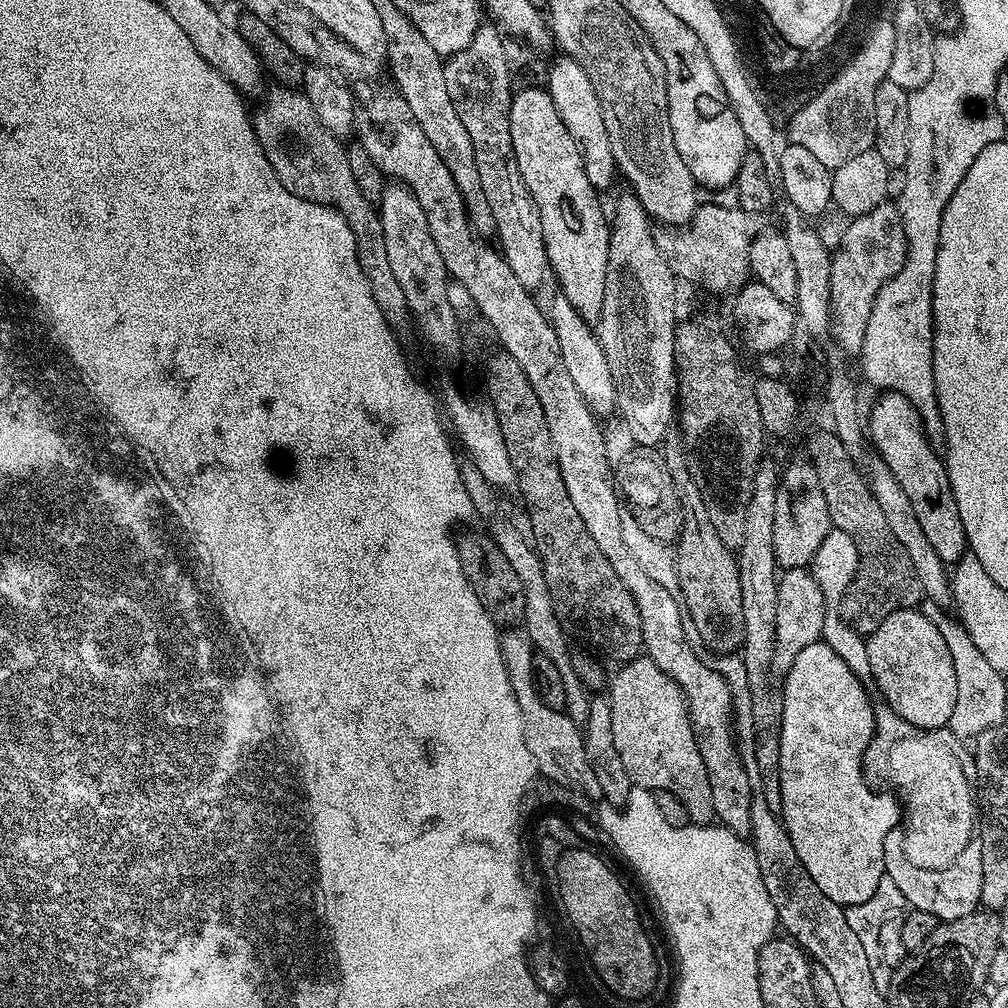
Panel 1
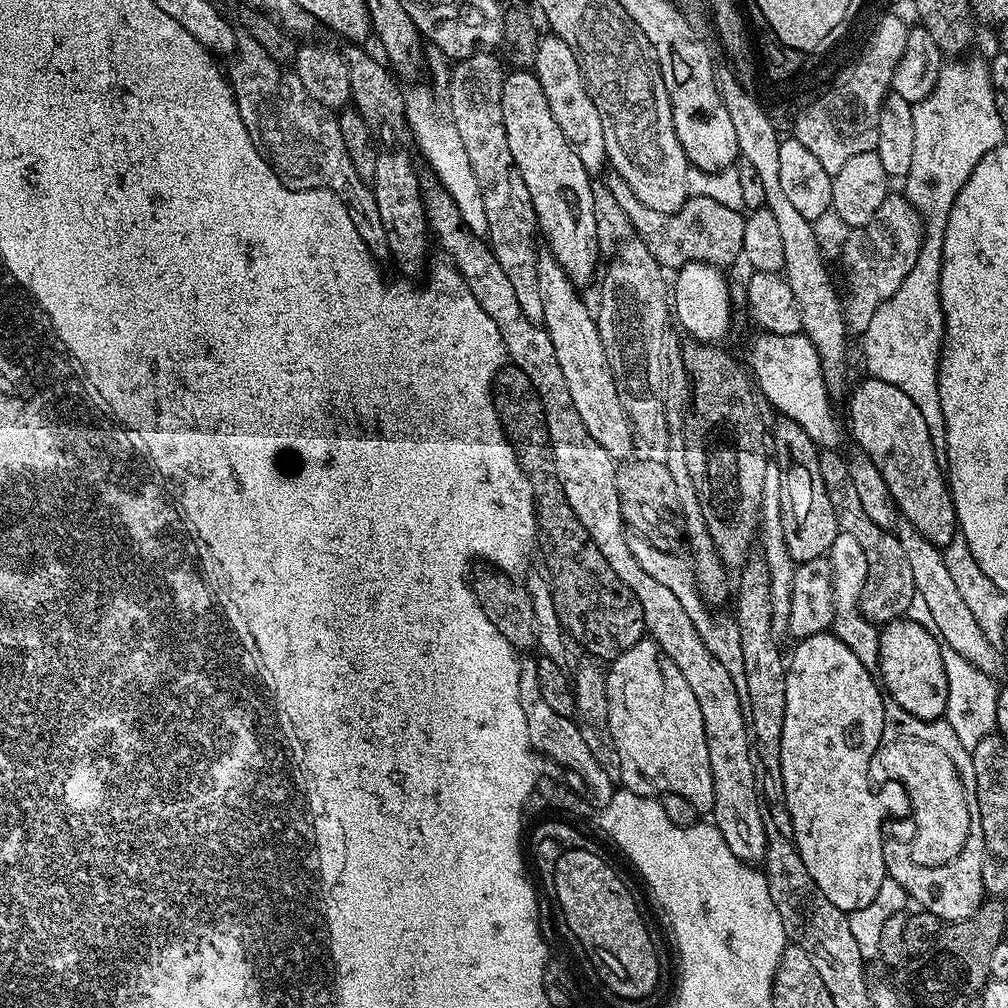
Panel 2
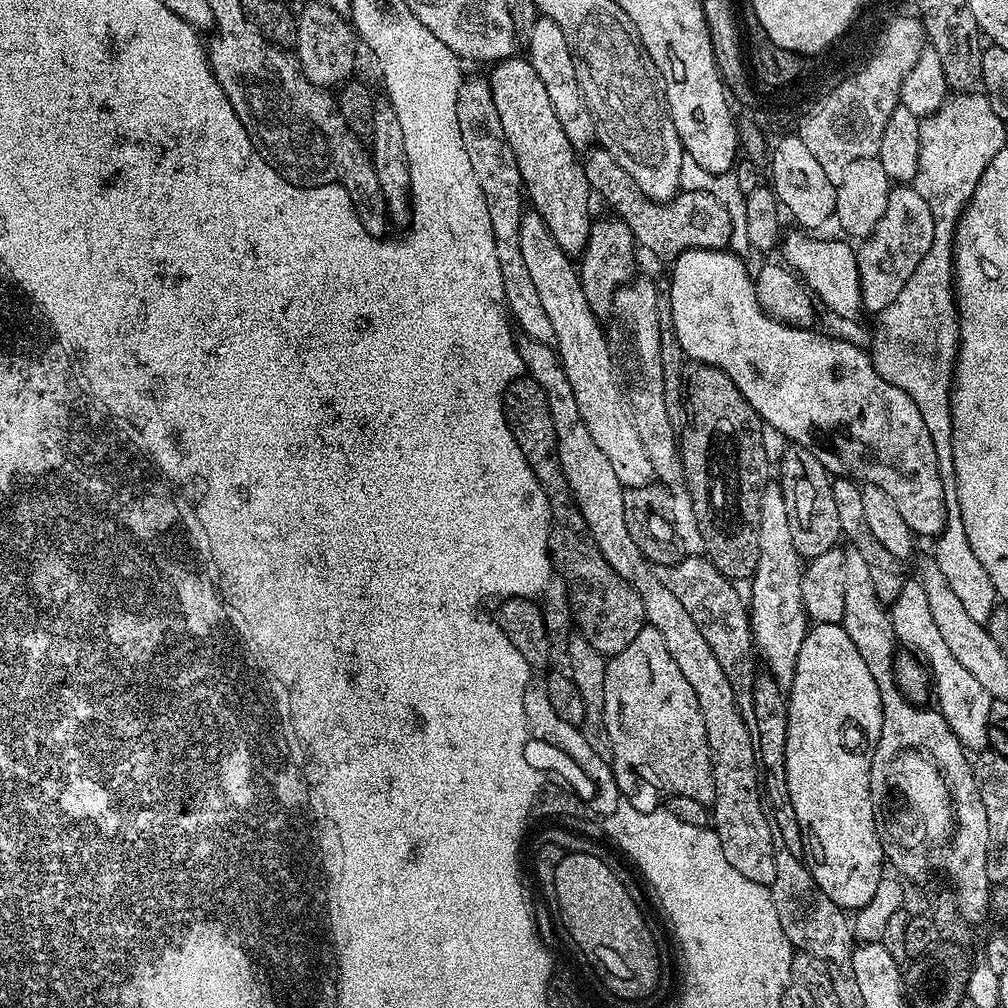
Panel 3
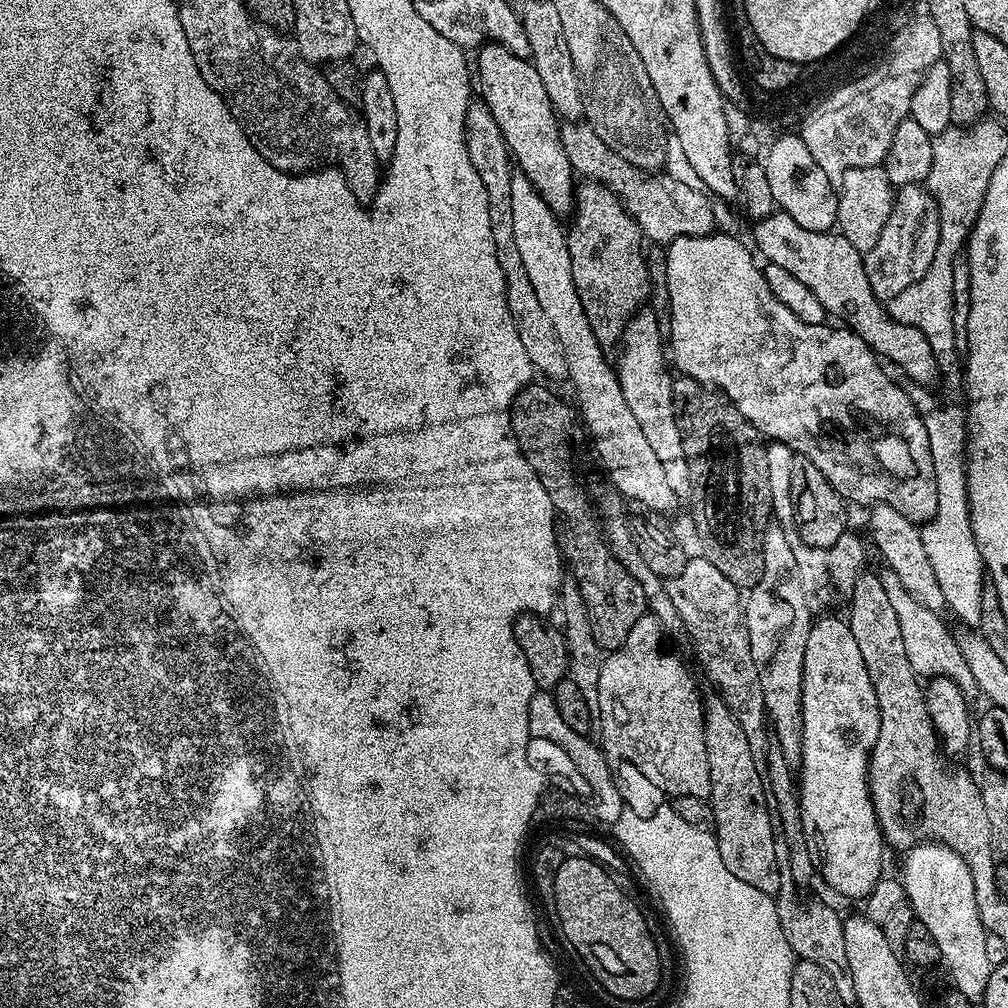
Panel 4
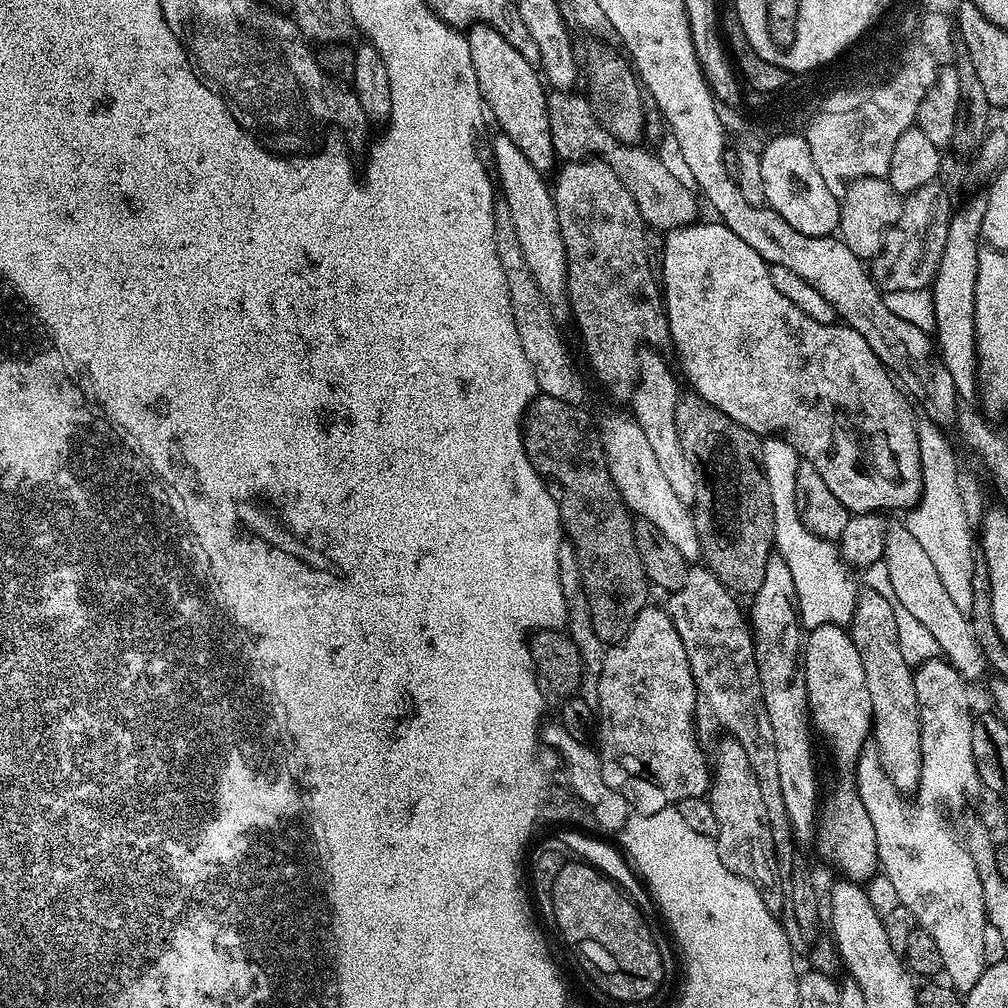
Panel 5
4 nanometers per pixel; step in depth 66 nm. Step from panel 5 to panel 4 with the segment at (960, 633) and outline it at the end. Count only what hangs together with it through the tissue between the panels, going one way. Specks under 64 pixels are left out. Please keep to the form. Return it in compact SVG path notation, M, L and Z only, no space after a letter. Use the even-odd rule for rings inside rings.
M875 504L869 509L866 528L867 531L870 530L868 536L871 545L873 542L887 566L896 576L899 587L906 589L920 605L926 606L932 612L943 611L946 602L941 586L931 569L930 560L926 558L920 528L909 522L905 515L899 514L898 510L894 510L888 504Z

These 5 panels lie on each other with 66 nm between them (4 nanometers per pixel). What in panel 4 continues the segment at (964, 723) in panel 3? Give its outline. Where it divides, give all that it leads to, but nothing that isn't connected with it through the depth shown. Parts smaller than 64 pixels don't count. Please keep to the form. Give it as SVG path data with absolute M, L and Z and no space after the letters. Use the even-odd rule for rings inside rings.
M893 587L891 593L890 602L894 611L898 613L898 622L902 622L902 642L906 645L906 658L910 658L910 666L915 670L917 677L945 676L953 680L959 688L971 689L973 683L970 666L966 666L966 658L962 658L957 637L951 636L940 621L941 615L920 605L904 588Z

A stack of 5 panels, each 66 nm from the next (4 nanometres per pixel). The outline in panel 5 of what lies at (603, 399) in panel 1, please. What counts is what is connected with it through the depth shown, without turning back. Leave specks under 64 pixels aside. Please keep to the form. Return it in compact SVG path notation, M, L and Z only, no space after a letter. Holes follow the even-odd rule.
M496 134L492 140L492 158L496 162L494 164L494 176L498 181L499 191L502 193L502 199L506 202L506 206L510 206L510 218L514 222L514 234L518 234L518 243L522 245L522 258L526 258L526 266L530 266L530 274L534 278L534 282L538 282L538 290L542 290L542 294L546 298L548 307L553 310L560 310L568 303L568 275L566 274L566 246L562 242L562 230L558 226L558 214L556 213L556 203L552 201L552 190L545 173L534 170L534 166L530 166L530 162L526 159L526 154L522 154L522 150L518 150L518 146L514 146L514 142L510 142L510 138L506 138L503 134ZM625 414L608 416L604 421L599 421L598 431L600 441L604 444L610 478L618 494L624 499L628 511L633 517L650 522L657 528L672 543L674 550L682 554L684 560L699 561L700 543L692 521L692 512L689 505L683 504L675 496L674 489L668 485L662 469L658 466L650 441L646 439L646 434L642 434L642 426L638 426L638 422L631 415Z

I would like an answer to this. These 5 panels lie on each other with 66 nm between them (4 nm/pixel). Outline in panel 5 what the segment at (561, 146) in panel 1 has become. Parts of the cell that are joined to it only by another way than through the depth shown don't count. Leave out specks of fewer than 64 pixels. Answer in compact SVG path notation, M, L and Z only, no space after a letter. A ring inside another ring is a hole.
M474 24L467 29L470 46L470 62L474 62L474 78L480 83L480 99L492 111L499 131L522 154L526 154L534 170L548 174L557 167L558 157L550 138L550 118L548 117L548 92L545 81L537 65L526 62L498 30L489 24Z

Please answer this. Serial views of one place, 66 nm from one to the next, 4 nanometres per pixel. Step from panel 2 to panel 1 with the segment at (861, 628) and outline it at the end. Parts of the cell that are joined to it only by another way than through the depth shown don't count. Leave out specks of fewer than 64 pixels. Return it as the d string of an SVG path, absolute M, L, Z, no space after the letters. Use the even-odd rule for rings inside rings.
M833 528L822 540L822 546L818 546L818 554L814 554L810 571L820 584L824 595L824 607L827 609L822 626L823 643L829 644L834 654L838 654L838 658L842 658L842 662L846 662L846 666L850 666L850 670L854 670L856 676L868 678L871 677L872 671L870 670L870 654L866 654L867 639L861 633L855 632L840 616L840 604L848 593L849 586L852 585L859 565L860 555L858 546L854 546L854 538L850 538L850 534L842 530Z

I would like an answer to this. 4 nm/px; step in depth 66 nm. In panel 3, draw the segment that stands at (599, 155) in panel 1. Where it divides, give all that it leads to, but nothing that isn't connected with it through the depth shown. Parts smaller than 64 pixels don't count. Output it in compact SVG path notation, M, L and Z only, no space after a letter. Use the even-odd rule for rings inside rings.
M537 15L526 44L527 59L531 60L534 70L538 70L538 78L542 78L542 83L546 86L554 114L558 114L558 122L562 122L562 130L566 130L566 138L570 138L570 142L578 150L591 149L596 140L596 123L584 101L576 73L576 59L566 42L566 34L562 34L562 26L558 26L558 22L548 16Z

